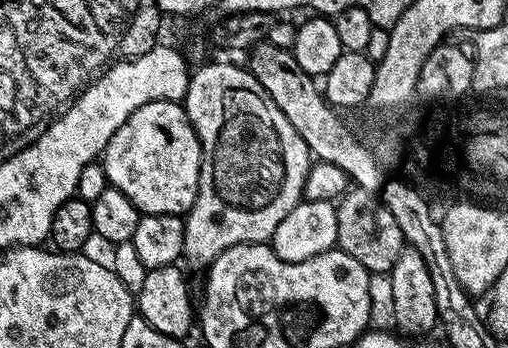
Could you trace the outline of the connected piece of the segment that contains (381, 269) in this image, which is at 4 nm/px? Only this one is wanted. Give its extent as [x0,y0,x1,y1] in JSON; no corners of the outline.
[336,187,407,275]

